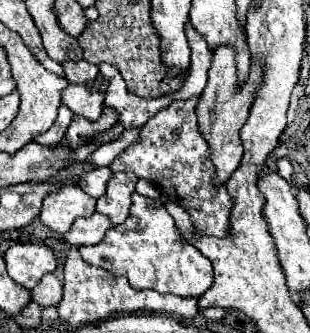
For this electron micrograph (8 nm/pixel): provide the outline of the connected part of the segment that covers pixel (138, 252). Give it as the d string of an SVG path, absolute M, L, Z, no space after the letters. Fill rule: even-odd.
M137 192L133 194L129 218L117 228L111 228L99 244L81 246L79 252L85 262L111 274L125 276L137 290L149 288L161 294L201 296L213 282L211 262L195 246L181 238L181 232L173 216L165 210L163 202L145 198Z

